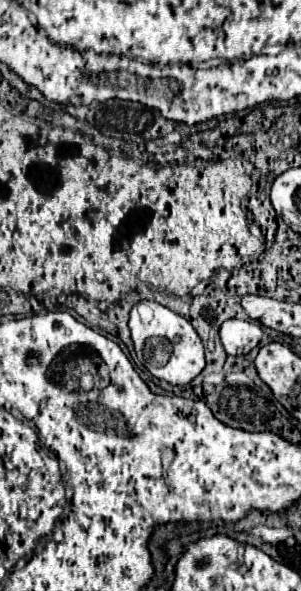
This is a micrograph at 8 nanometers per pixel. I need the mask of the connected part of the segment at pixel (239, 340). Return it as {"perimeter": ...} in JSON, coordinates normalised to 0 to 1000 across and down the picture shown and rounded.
{"perimeter":[[[751,541],[731,552],[731,575],[751,599],[811,602],[864,582],[870,552],[824,541]]]}

